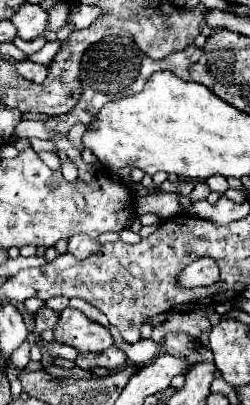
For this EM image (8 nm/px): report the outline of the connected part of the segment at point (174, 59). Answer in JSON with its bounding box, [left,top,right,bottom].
[16,36,202,140]

